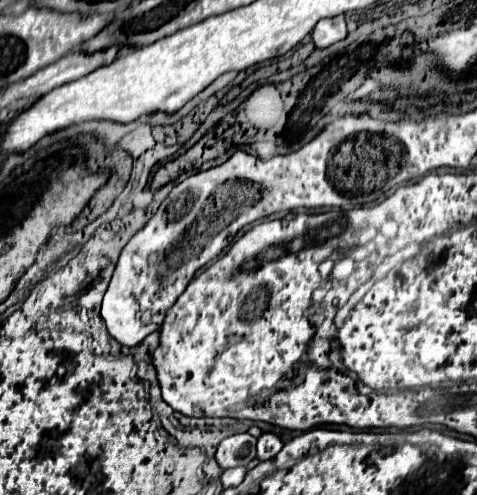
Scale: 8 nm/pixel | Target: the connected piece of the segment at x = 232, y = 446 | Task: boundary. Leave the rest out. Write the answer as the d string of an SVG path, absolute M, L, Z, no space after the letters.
M250 433L232 435L218 445L216 461L222 469L230 469L230 467L238 467L238 465L246 467L256 457L254 445L256 445L256 439Z

